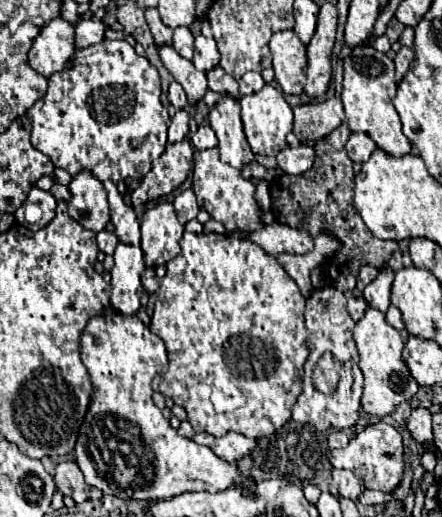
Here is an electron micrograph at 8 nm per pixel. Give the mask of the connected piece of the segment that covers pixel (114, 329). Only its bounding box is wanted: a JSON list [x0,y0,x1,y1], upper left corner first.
[74,307,240,499]

